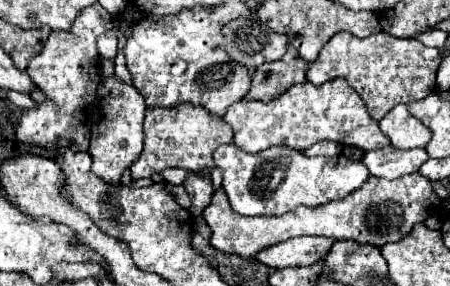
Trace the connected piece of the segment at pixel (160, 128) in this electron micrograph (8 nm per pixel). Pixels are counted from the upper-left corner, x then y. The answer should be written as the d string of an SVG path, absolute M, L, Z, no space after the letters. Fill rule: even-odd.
M182 104L172 110L148 108L144 118L144 136L146 136L144 152L138 158L138 162L130 166L132 180L160 174L166 168L184 168L184 170L200 170L206 166L214 168L212 152L220 144L232 142L232 130L222 118L210 114L202 106L192 104Z

